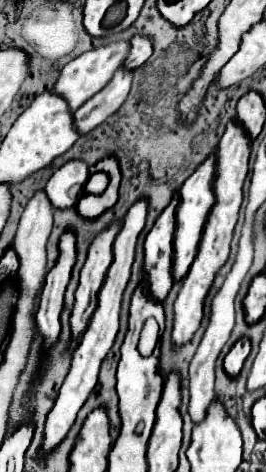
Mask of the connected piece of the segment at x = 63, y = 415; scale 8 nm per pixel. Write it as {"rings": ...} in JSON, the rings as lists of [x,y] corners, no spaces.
{"rings":[[[139,201],[135,203],[127,217],[125,217],[125,223],[121,227],[121,231],[117,233],[115,237],[115,243],[113,243],[113,263],[107,271],[107,277],[105,277],[105,283],[103,283],[103,289],[99,293],[99,305],[95,309],[95,315],[91,317],[91,323],[87,327],[87,331],[83,333],[83,339],[79,343],[79,347],[75,349],[75,355],[73,355],[73,361],[71,361],[71,369],[69,369],[69,375],[59,391],[59,397],[47,417],[47,423],[45,423],[45,441],[43,441],[43,449],[41,449],[41,455],[45,453],[51,453],[67,435],[67,429],[71,429],[73,421],[75,421],[75,415],[77,411],[81,409],[81,405],[87,401],[89,393],[93,391],[95,383],[97,383],[97,373],[99,373],[99,365],[101,361],[105,359],[105,355],[109,353],[113,341],[115,341],[115,335],[117,335],[117,329],[119,329],[119,309],[121,309],[121,297],[123,297],[123,291],[125,291],[125,285],[129,281],[129,275],[131,275],[131,263],[133,263],[133,255],[135,255],[135,243],[137,243],[137,237],[145,225],[145,217],[147,217],[147,201]]]}

